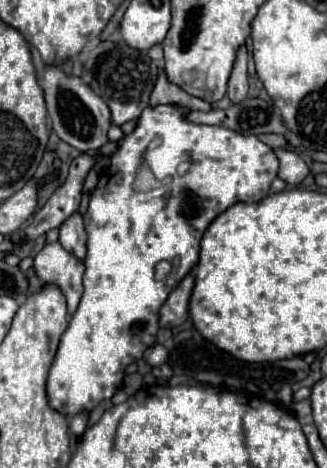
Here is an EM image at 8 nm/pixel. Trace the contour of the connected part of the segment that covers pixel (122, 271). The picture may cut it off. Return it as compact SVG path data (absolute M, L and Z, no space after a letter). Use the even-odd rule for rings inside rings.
M175 104L147 106L137 120L137 128L131 134L125 134L117 142L117 150L111 154L111 164L101 174L99 184L91 194L89 208L85 214L85 230L87 230L87 258L85 258L85 278L83 278L85 292L81 296L77 312L69 322L69 328L61 336L59 350L47 380L49 404L55 410L63 412L67 418L83 410L93 410L101 400L111 398L121 388L125 368L131 362L139 360L143 352L151 344L155 344L155 334L159 328L157 324L159 308L169 296L169 292L177 288L181 278L185 278L185 274L189 274L189 270L197 264L201 238L209 228L209 224L239 200L259 202L261 198L265 198L269 194L273 178L277 176L279 160L273 148L263 144L257 136L243 136L223 126L193 124L187 120L189 112L181 112L181 110L183 108ZM157 134L161 136L157 146L147 148ZM185 138L191 140L189 144L191 150L193 146L205 146L205 152L199 154L195 150L195 154L191 154L191 150L185 146ZM183 162L189 164L189 170L185 174L179 174L177 168ZM141 164L149 166L153 176L159 180L171 178L171 184L149 192L135 192L133 180ZM161 260L169 260L173 264L173 270L165 282L155 284L153 266Z

